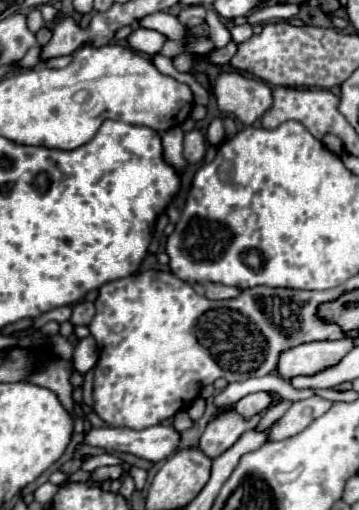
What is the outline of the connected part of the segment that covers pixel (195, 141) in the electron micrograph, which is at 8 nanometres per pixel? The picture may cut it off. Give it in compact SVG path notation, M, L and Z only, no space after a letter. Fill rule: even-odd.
M192 130L184 136L184 158L190 164L196 164L204 158L206 152L206 138L200 130Z

